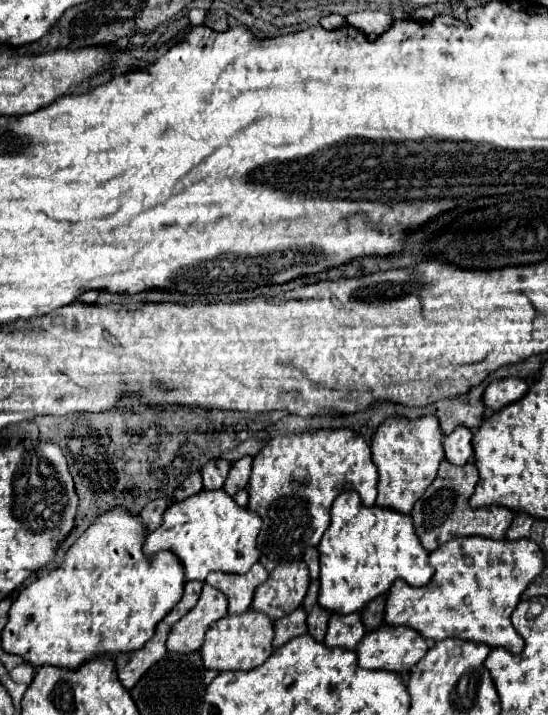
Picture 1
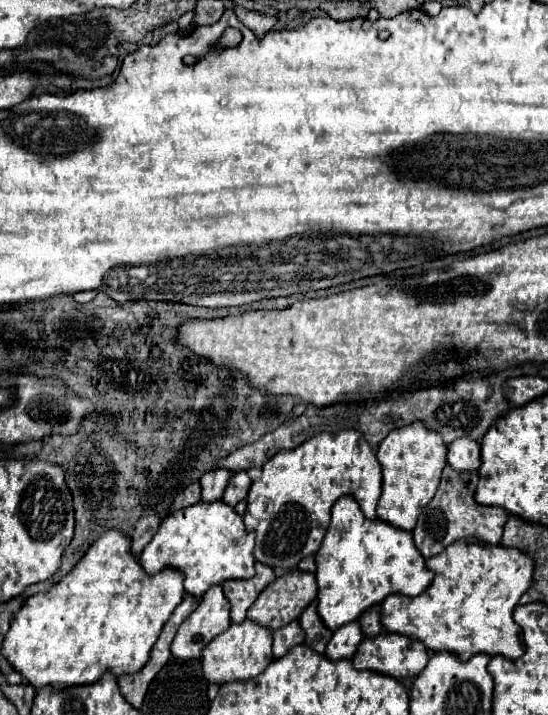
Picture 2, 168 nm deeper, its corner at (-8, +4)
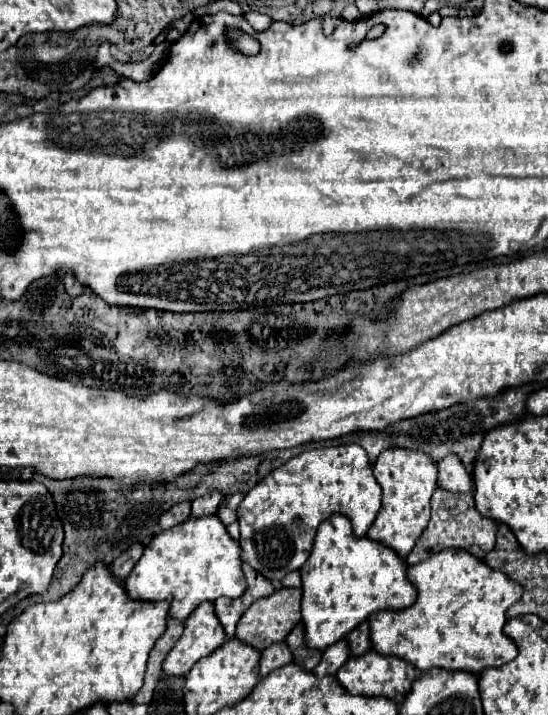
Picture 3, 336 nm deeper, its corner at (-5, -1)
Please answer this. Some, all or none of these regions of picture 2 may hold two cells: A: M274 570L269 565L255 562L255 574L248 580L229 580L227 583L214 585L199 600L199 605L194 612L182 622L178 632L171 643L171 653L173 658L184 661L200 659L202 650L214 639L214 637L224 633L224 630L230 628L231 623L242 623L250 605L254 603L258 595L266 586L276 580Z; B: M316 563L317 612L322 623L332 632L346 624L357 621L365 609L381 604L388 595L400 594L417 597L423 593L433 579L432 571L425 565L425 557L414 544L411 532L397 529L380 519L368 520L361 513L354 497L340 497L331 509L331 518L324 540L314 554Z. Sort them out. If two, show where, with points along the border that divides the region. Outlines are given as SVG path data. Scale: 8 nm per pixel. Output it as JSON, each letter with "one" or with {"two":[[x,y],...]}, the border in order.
{"A":{"two":[[222,586],[223,595],[228,602],[228,616],[232,622]]},"B":"one"}

